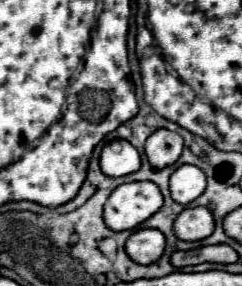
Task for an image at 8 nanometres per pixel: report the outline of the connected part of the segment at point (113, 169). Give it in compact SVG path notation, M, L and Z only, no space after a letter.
M114 139L104 145L100 153L102 173L108 177L122 177L140 169L140 153L130 141Z

